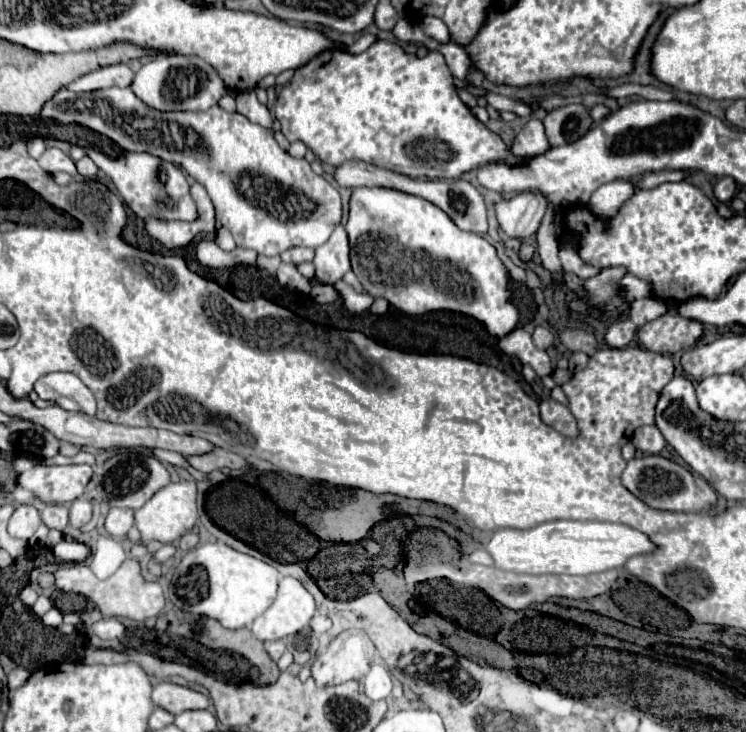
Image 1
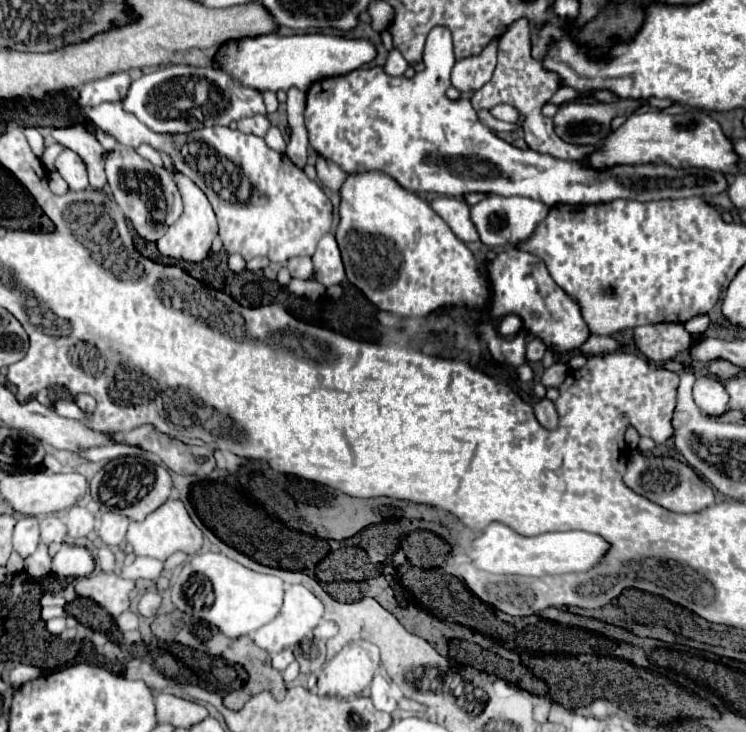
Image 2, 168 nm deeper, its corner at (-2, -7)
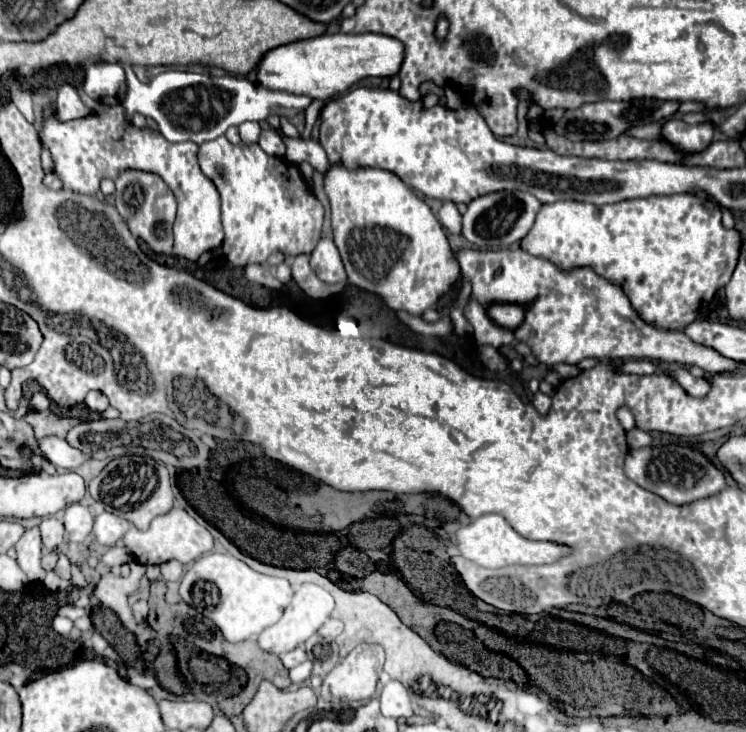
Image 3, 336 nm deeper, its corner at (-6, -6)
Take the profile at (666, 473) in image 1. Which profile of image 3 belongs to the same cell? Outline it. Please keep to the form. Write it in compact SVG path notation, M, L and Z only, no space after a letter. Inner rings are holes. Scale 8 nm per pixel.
M686 445L630 449L624 471L636 485L660 495L674 505L688 505L700 499L708 499L726 487L724 475L702 453Z

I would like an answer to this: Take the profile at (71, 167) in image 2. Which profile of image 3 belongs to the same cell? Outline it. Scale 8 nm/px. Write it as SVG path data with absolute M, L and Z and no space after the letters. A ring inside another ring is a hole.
M122 105L104 107L104 113L88 115L82 119L82 123L78 119L60 123L52 113L44 123L40 139L42 145L48 147L52 153L56 165L54 173L62 179L66 187L76 193L98 193L102 177L114 179L124 169L142 169L158 173L178 199L178 217L174 223L172 249L174 255L184 257L188 261L198 261L204 253L222 245L224 233L220 223L218 191L212 181L208 181L208 177L200 173L200 167L196 165L196 143L170 143L164 141L160 133L152 133L150 129L136 129L130 121L126 121Z

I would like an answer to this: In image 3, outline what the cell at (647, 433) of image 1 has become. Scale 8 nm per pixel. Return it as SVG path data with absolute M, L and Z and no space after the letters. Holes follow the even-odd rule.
M636 427L636 429L632 429L632 431L628 431L628 433L626 433L626 439L628 439L628 445L630 445L632 449L636 449L636 447L648 447L648 445L652 445L652 437L650 437L648 433L640 431L638 427Z

